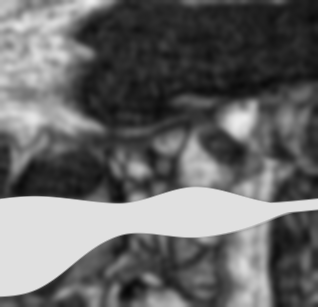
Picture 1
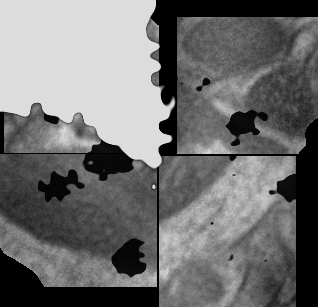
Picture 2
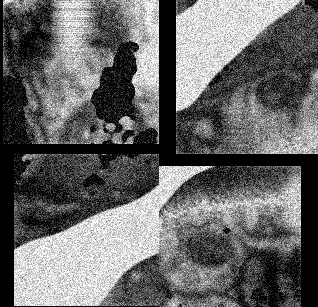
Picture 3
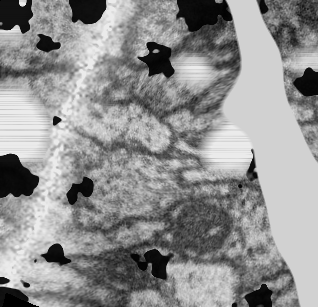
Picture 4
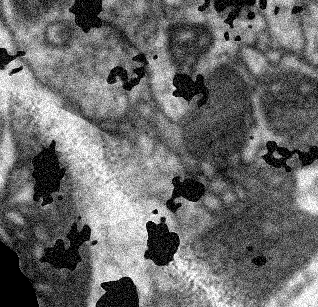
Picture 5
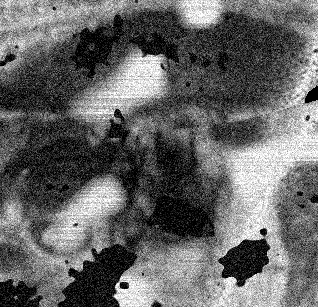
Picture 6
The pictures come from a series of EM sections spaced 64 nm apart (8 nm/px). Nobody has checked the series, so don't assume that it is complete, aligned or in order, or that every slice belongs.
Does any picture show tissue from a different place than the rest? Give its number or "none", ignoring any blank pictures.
4

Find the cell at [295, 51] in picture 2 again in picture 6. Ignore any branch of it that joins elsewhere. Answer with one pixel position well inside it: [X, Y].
[12, 211]

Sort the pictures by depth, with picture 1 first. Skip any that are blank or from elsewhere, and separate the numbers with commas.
1, 3, 6, 2, 5

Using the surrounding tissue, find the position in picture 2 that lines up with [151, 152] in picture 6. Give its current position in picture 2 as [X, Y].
[279, 301]

